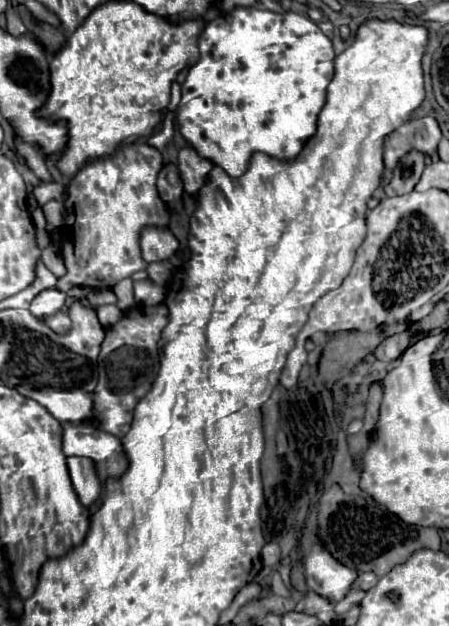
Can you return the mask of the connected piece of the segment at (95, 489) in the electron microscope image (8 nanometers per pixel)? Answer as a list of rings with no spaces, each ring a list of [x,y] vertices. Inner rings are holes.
[[[67,458],[73,488],[83,506],[91,506],[101,494],[101,480],[97,478],[91,458]]]

